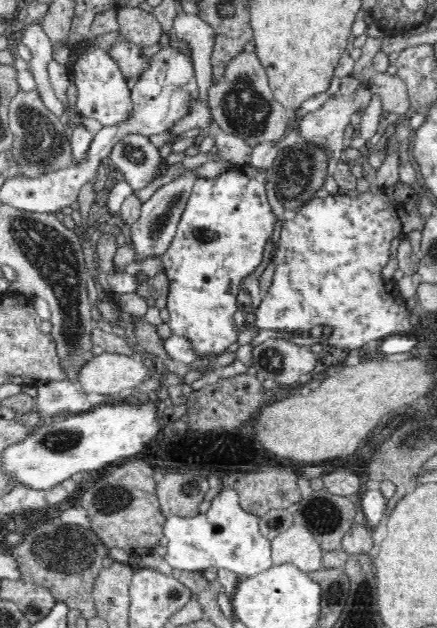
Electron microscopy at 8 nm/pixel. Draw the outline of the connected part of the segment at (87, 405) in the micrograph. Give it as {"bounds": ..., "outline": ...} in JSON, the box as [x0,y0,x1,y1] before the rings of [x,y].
{"bounds":[37,378,102,416],"outline":[[[67,378],[62,381],[46,381],[37,384],[38,414],[54,416],[59,412],[89,412],[102,403],[102,396],[97,393],[85,393],[72,385]]]}

